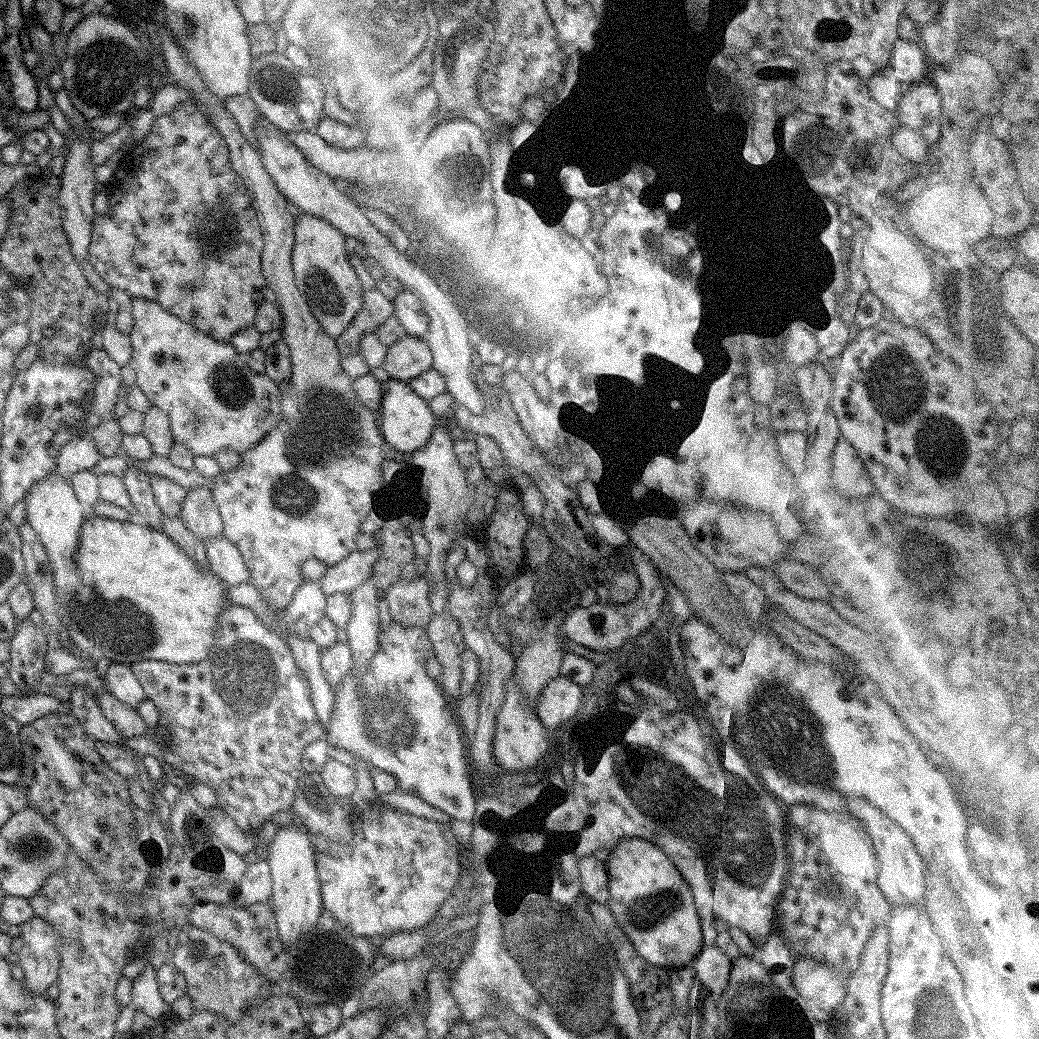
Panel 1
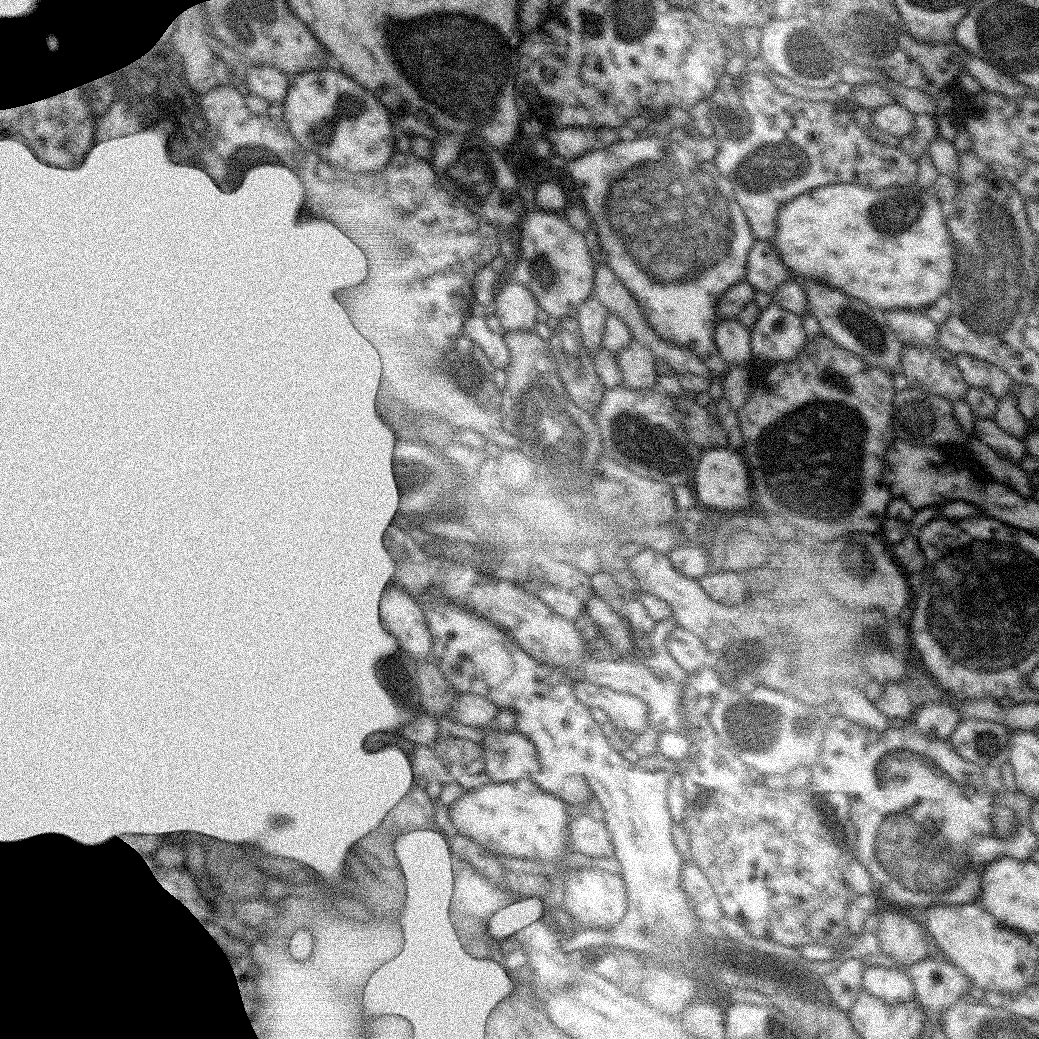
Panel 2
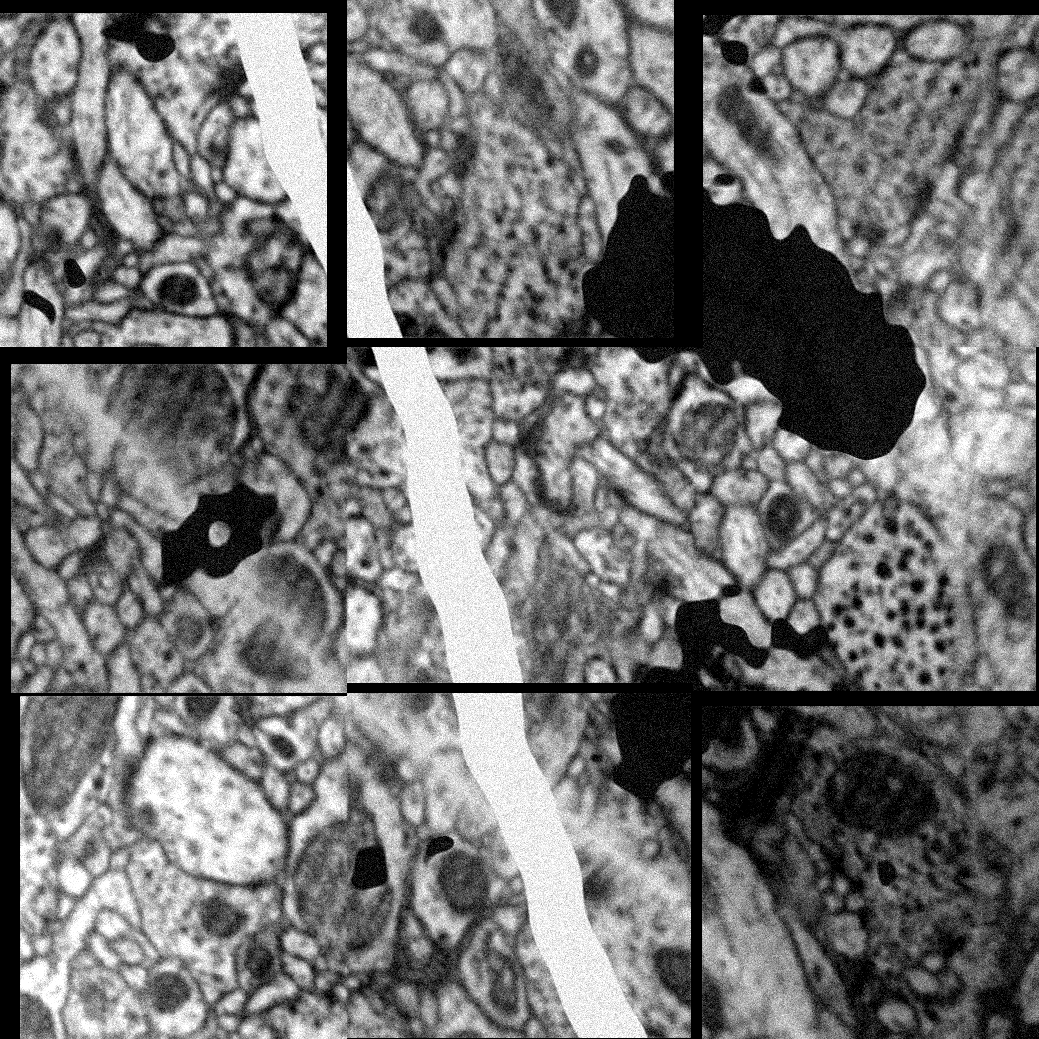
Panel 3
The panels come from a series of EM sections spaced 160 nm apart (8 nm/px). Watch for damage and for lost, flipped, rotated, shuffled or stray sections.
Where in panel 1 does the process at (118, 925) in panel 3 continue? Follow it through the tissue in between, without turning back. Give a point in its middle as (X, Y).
(122, 682)

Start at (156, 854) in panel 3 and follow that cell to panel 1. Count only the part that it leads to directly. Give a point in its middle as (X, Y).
(240, 720)

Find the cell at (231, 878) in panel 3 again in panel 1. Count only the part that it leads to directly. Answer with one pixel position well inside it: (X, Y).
(140, 599)

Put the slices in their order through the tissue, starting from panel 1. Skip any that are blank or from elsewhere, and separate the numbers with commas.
1, 2, 3

